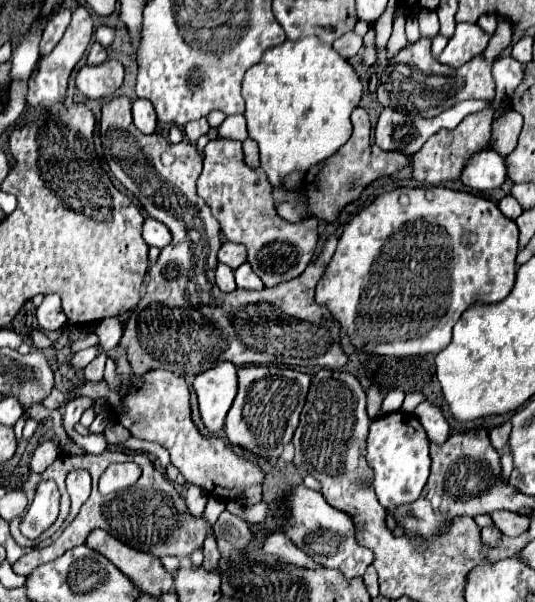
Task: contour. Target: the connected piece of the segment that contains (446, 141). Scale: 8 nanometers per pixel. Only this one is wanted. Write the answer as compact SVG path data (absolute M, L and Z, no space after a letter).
M481 110L477 114L469 114L461 120L461 124L455 130L439 130L433 134L423 150L413 156L413 176L421 184L441 184L447 180L457 180L465 162L479 150L489 146L491 140L491 122L493 122L493 110Z

